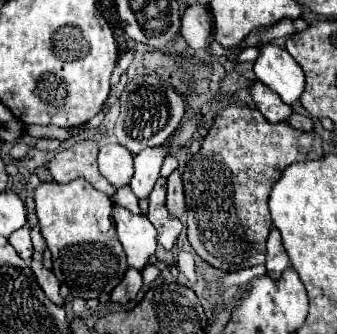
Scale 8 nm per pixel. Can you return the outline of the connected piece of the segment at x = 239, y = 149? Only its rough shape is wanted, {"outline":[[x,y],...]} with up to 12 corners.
{"outline":[[221,111],[183,173],[187,237],[221,271],[265,263],[269,193],[321,137]]}

